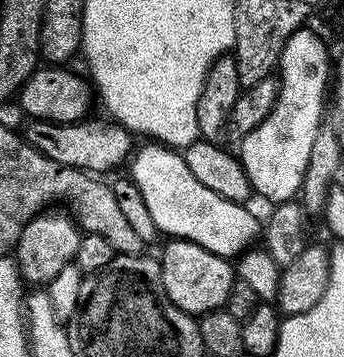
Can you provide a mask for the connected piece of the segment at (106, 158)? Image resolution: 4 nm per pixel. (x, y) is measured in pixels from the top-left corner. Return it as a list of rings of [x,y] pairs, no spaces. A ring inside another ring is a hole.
[[[32,119],[22,129],[21,135],[29,146],[33,146],[45,158],[53,158],[61,166],[90,170],[95,174],[111,172],[128,163],[133,156],[132,133],[121,124],[103,120],[84,119],[77,124],[52,124],[50,120]]]

